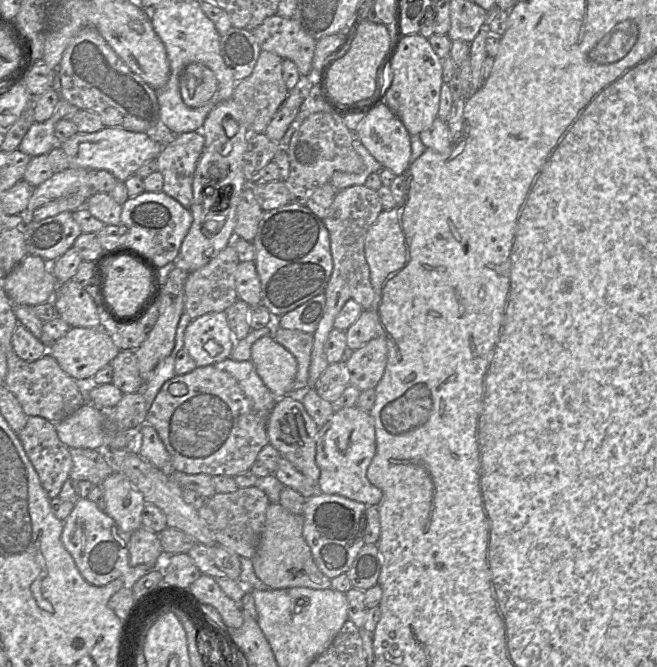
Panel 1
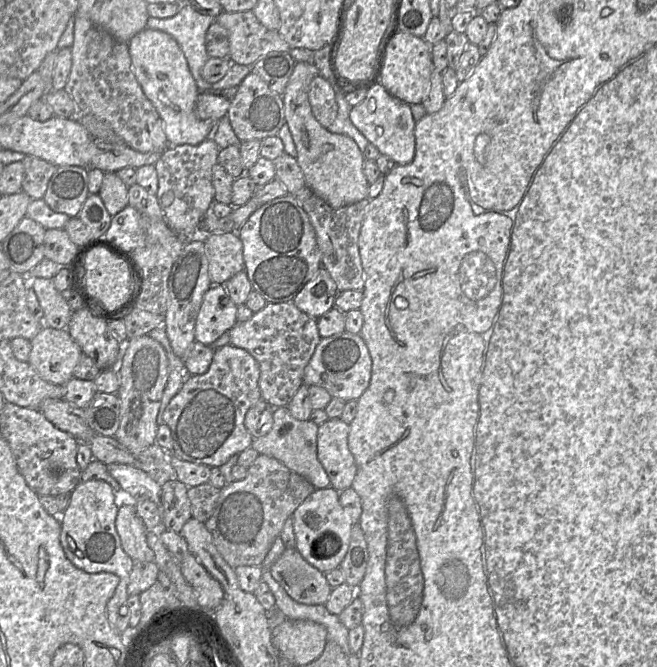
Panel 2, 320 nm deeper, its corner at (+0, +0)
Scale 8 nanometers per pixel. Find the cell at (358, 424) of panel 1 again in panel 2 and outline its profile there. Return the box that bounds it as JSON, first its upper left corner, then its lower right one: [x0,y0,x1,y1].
[317,418,357,492]

